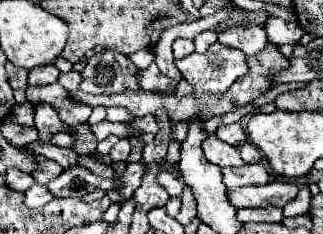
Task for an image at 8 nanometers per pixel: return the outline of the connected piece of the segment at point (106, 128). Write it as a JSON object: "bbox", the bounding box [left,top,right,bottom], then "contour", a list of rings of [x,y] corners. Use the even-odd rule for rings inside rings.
{"bbox":[90,121,130,141],"contour":[[[100,121],[100,123],[92,125],[90,131],[94,133],[94,137],[98,141],[104,141],[108,135],[120,135],[120,137],[128,137],[130,135],[130,129],[124,123],[110,123],[110,121]]]}

